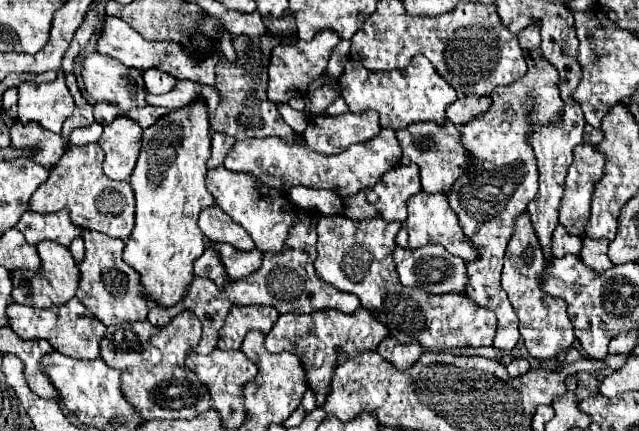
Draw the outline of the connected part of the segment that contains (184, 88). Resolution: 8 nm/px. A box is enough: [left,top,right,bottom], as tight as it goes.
[145,81,191,109]

